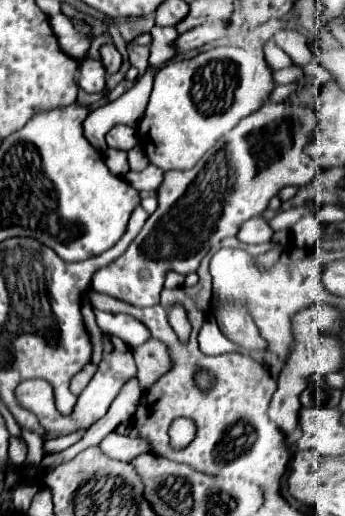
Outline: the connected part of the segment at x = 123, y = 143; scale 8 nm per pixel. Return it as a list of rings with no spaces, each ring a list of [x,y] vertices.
[[[116,125],[106,133],[106,143],[108,143],[108,147],[130,151],[138,143],[138,137],[136,137],[136,131],[132,127]]]

